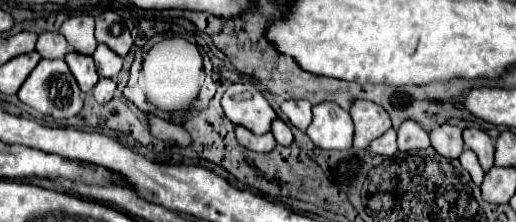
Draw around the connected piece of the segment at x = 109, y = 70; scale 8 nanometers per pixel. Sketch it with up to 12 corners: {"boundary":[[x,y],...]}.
{"boundary":[[107,45],[93,53],[99,77],[113,79],[123,59]]}

